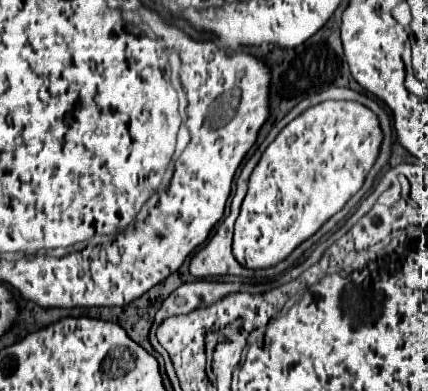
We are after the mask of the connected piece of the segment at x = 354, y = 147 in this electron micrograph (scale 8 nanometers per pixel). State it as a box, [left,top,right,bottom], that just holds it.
[233,101,383,269]

